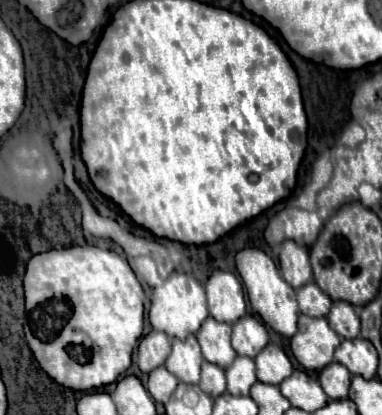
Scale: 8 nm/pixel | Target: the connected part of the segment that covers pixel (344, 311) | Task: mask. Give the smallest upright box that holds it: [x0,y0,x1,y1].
[328,300,360,338]

